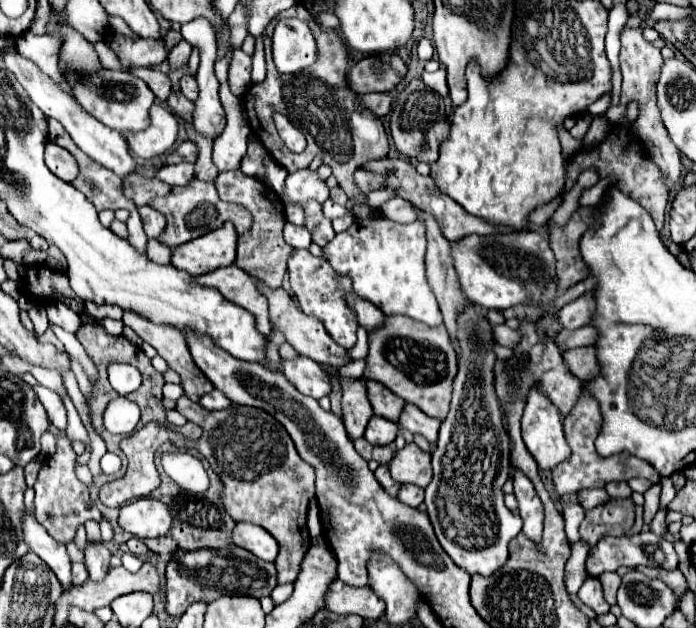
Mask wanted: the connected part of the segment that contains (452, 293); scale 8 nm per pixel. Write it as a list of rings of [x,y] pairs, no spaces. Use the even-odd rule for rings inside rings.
[[[415,206],[415,212],[417,212],[417,220],[425,222],[425,228],[427,228],[427,242],[429,242],[427,260],[425,260],[427,280],[429,280],[431,290],[437,296],[439,308],[445,318],[445,326],[453,340],[453,346],[457,346],[455,320],[457,320],[457,312],[461,310],[461,304],[465,302],[465,298],[463,298],[463,292],[459,290],[459,280],[457,280],[457,274],[453,268],[453,260],[449,256],[451,244],[441,234],[441,228],[431,214],[423,212],[417,206]]]

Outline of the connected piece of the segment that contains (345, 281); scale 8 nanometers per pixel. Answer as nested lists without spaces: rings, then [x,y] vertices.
[[[341,276],[339,282],[341,282],[341,288],[347,292],[349,306],[353,306],[353,310],[355,310],[357,316],[359,316],[359,324],[361,324],[367,332],[375,332],[377,328],[381,328],[381,326],[385,324],[385,314],[383,314],[377,306],[373,306],[371,302],[365,302],[363,298],[355,296],[349,278]]]

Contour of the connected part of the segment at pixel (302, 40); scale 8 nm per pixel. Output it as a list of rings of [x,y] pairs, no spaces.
[[[279,20],[273,32],[273,60],[281,72],[301,72],[317,58],[317,42],[307,22]]]

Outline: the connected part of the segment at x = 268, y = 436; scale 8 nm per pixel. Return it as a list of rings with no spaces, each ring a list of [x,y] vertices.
[[[181,396],[177,400],[175,410],[183,414],[189,422],[195,422],[201,426],[203,434],[197,440],[197,450],[203,458],[211,464],[211,468],[225,480],[225,492],[223,492],[223,504],[225,510],[235,518],[235,522],[251,522],[261,528],[265,528],[281,546],[281,554],[275,560],[277,566],[277,580],[279,584],[295,582],[297,572],[301,570],[301,558],[305,556],[305,550],[311,546],[311,538],[307,532],[307,504],[315,496],[315,472],[313,466],[309,466],[295,450],[293,440],[285,432],[285,428],[265,410],[251,408],[251,406],[229,406],[223,410],[205,410],[197,402],[191,402],[189,398]]]

